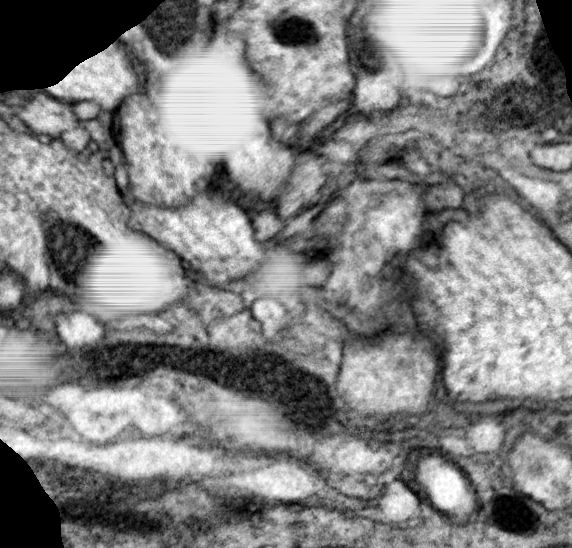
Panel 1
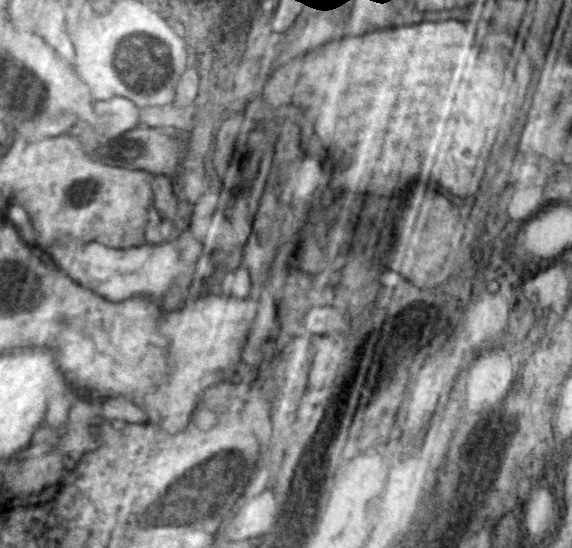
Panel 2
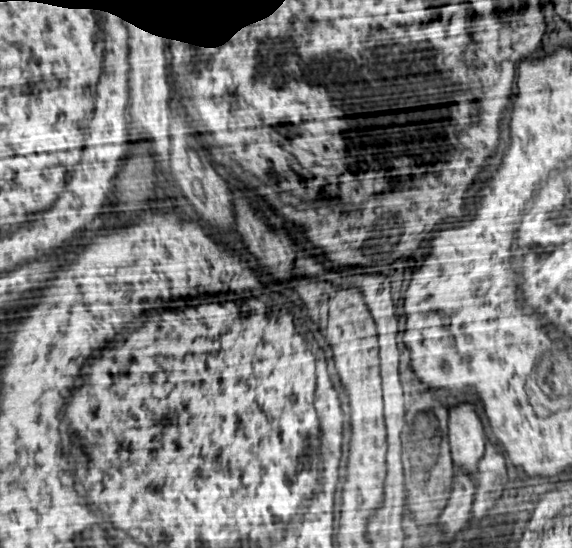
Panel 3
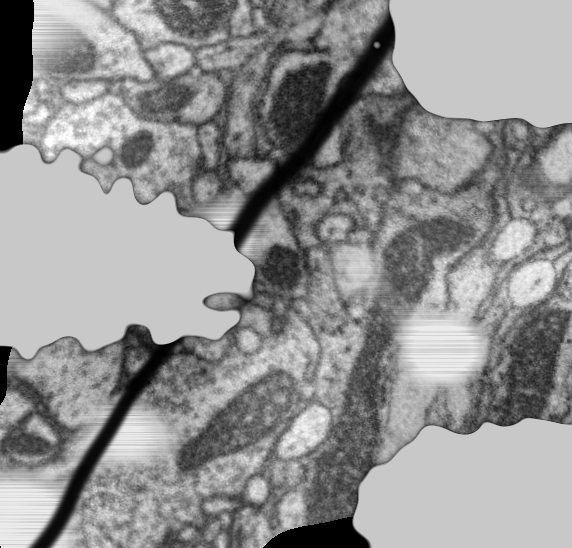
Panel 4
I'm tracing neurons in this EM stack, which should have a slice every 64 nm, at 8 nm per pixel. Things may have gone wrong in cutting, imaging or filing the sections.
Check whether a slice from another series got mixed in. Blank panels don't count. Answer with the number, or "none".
3

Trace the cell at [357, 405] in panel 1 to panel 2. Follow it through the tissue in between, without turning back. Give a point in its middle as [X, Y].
[430, 239]

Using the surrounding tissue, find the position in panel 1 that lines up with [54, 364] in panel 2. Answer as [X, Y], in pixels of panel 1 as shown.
[125, 90]

